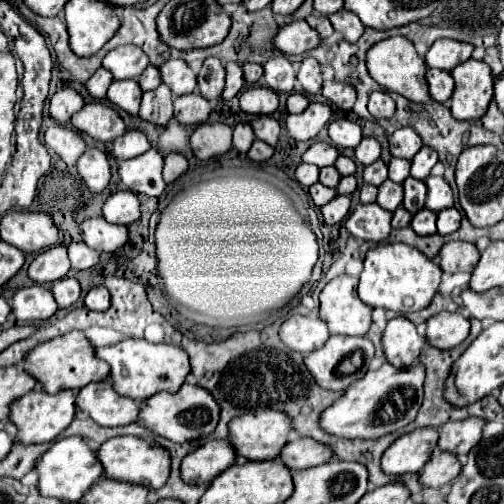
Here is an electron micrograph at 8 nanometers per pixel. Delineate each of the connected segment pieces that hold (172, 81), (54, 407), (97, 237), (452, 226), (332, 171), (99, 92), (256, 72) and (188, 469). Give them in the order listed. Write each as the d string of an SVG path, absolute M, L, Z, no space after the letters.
M167 60L161 66L161 78L173 90L175 96L189 94L197 86L197 76L185 60Z
M35 388L33 392L21 396L11 404L11 416L9 420L17 424L17 442L25 444L43 444L55 440L73 420L77 412L75 406L75 392L57 392L57 394L47 394L41 392L41 388Z
M87 218L79 226L81 240L99 252L115 252L127 242L129 228L123 224L107 224L105 218Z
M445 208L437 214L437 232L439 234L451 234L459 228L461 214L457 208Z
M327 166L327 168L321 168L321 174L319 174L319 182L329 186L329 188L335 188L341 180L341 174L337 172L335 166Z
M99 68L99 70L87 80L85 88L87 88L87 92L89 92L93 98L99 98L99 100L101 100L101 98L105 98L111 80L113 80L111 72L105 70L105 68Z
M247 62L247 64L243 66L243 72L245 72L245 80L247 80L249 84L255 84L255 82L259 82L261 76L263 76L263 66L261 66L261 64L255 64L255 62Z
M209 440L185 456L181 476L189 484L209 484L225 468L235 464L235 448L229 440Z

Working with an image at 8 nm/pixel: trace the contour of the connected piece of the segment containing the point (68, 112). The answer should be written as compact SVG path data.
M65 86L57 94L51 96L51 100L49 100L49 114L51 114L51 118L57 124L67 124L71 120L71 116L75 112L79 112L83 106L85 106L83 96L77 90Z

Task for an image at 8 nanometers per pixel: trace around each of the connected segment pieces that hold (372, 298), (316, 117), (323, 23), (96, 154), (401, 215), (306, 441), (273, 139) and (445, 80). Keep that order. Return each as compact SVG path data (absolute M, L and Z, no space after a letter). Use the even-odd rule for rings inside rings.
M401 242L379 244L367 252L365 268L359 278L359 298L373 308L395 310L397 314L423 310L431 304L433 296L437 294L441 274L443 270L439 268L439 264L423 256L423 252L413 246Z
M309 104L305 112L287 116L287 132L297 142L313 140L329 122L333 110L329 104Z
M311 14L309 18L307 18L307 22L319 32L319 36L321 38L327 38L327 36L331 36L333 34L333 26L331 26L331 22L329 22L329 18L327 16L317 16L317 14Z
M87 148L83 156L77 162L77 170L83 178L83 182L89 186L91 192L103 192L111 178L111 166L107 160L107 154L99 148Z
M403 206L393 212L393 220L391 220L391 226L393 226L393 228L409 226L409 222L411 222L411 212L407 212Z
M297 438L285 444L279 460L283 460L291 470L303 470L333 460L333 448L313 438Z
M255 116L251 120L251 128L255 130L255 138L259 138L259 140L271 144L271 146L277 144L281 128L279 128L279 122L275 118L271 118L271 116Z
M429 68L427 70L427 84L429 84L431 98L437 100L437 102L445 102L453 94L453 78L451 78L451 72Z

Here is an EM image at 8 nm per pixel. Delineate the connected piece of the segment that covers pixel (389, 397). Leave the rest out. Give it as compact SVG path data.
M387 360L377 370L369 370L357 384L351 384L345 394L321 414L321 428L341 438L379 438L399 432L415 420L423 400L425 366L421 362L413 368L393 368Z

